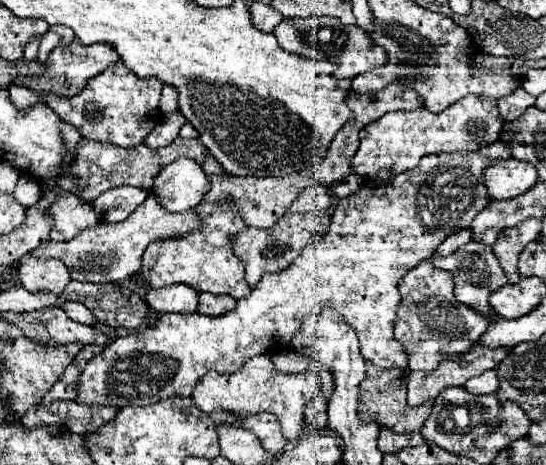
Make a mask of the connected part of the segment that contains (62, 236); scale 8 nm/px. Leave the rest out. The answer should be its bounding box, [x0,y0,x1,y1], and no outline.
[50,194,98,242]

